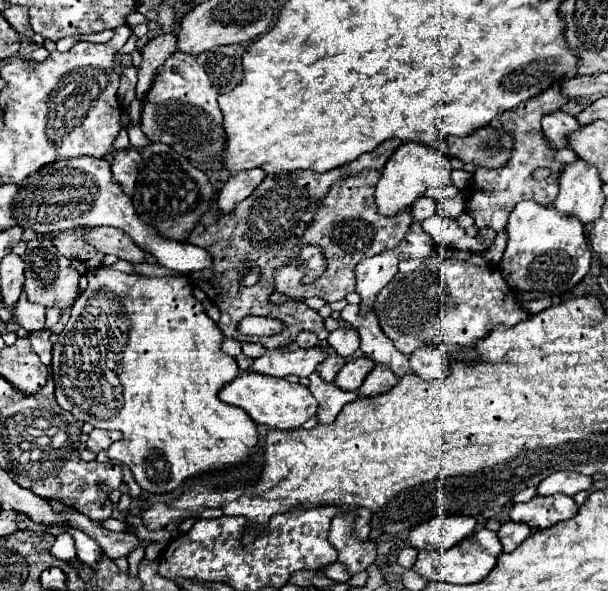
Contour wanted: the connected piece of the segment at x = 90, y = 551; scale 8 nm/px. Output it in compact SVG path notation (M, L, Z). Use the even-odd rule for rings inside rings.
M64 528L64 530L74 536L78 558L82 562L86 562L86 566L90 566L92 570L98 570L98 560L102 558L102 548L94 540L90 540L90 536L86 536L84 532L74 532L74 528Z

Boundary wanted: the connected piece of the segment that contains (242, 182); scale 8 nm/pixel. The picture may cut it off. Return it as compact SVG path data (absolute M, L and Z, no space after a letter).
M260 168L230 176L230 180L226 182L226 186L222 188L222 192L216 200L218 202L218 214L232 214L236 204L246 200L254 192L254 188L258 188L258 184L264 180L264 176L266 174Z

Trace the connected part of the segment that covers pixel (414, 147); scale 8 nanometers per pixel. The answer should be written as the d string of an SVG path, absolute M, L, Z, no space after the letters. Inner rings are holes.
M406 142L398 148L398 152L394 152L394 156L390 156L390 160L386 162L384 170L382 170L382 178L376 186L376 208L378 212L382 212L382 216L396 216L408 208L412 208L414 200L424 196L428 188L442 188L442 186L450 186L452 178L450 178L450 162L434 148L424 146L424 144L414 144L414 142Z

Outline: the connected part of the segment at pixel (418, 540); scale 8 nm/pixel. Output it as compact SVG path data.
M436 516L410 530L408 542L418 550L448 550L474 532L474 526L476 520L470 516Z

